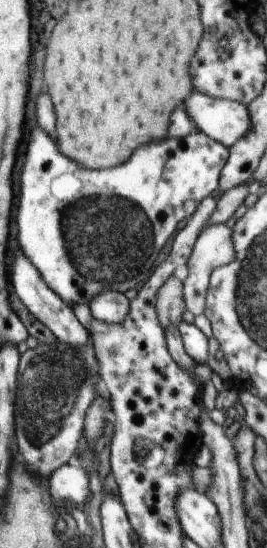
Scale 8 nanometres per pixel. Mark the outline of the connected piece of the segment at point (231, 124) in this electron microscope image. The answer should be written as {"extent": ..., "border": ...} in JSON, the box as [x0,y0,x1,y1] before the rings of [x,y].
{"extent":[185,92,250,148],"border":[[[193,92],[185,100],[185,110],[197,131],[224,144],[227,148],[244,137],[250,127],[247,107],[237,101]]]}

